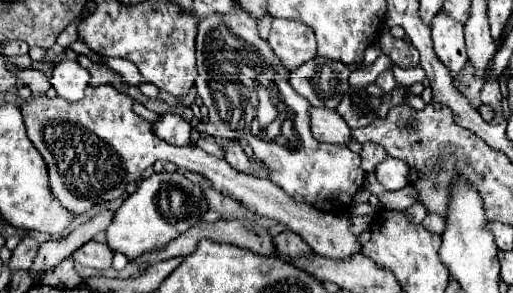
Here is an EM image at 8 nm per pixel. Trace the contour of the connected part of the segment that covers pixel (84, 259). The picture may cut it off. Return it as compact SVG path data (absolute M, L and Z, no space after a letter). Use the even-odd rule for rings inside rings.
M89 241L81 249L77 249L77 253L73 253L73 261L99 271L109 269L111 259L113 259L113 253L109 251L109 247L105 243L95 243L95 241Z

